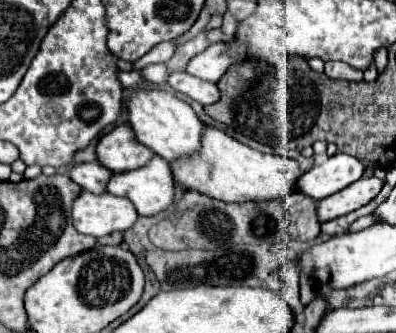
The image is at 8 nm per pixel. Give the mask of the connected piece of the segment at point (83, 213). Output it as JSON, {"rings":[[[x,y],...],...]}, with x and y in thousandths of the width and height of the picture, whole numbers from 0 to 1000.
{"rings":[[[207,577],[182,613],[187,685],[202,703],[222,703],[237,715],[283,703],[293,691],[313,697],[343,667],[343,655],[348,643],[338,631],[338,613],[318,595],[283,589],[278,577]]]}

